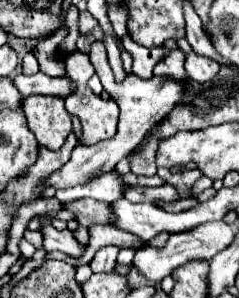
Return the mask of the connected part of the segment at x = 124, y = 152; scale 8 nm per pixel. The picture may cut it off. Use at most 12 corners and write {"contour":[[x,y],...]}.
{"contour":[[103,41],[89,59],[121,107],[117,135],[77,145],[45,185],[109,173],[187,93],[187,81],[127,75],[117,85]]}

